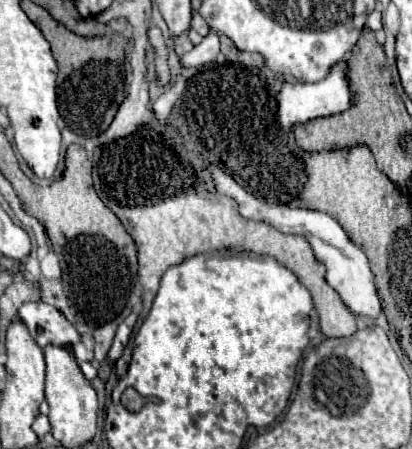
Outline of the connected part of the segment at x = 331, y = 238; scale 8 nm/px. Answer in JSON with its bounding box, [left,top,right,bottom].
[207,164,381,318]

